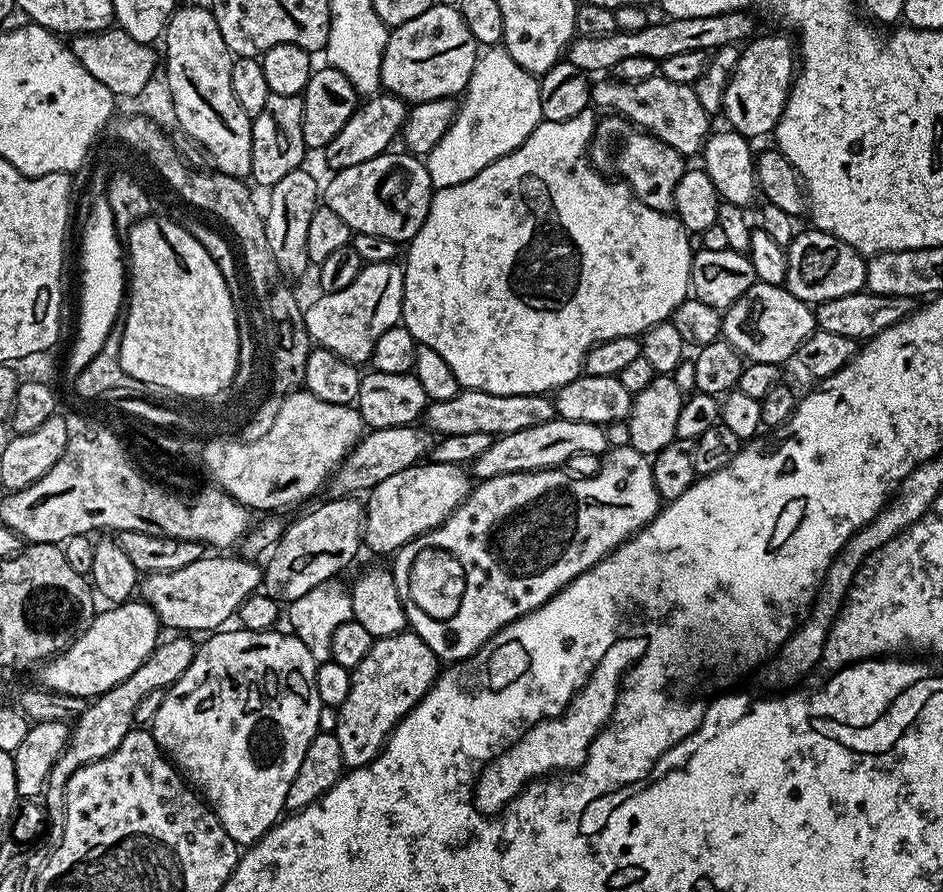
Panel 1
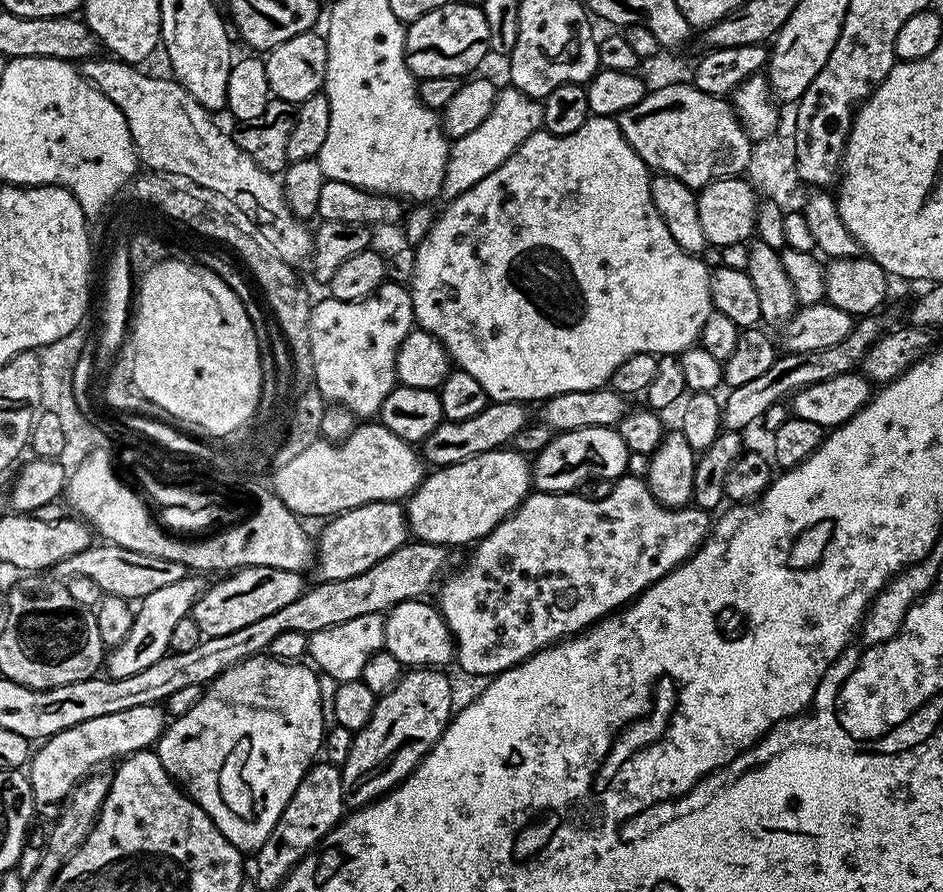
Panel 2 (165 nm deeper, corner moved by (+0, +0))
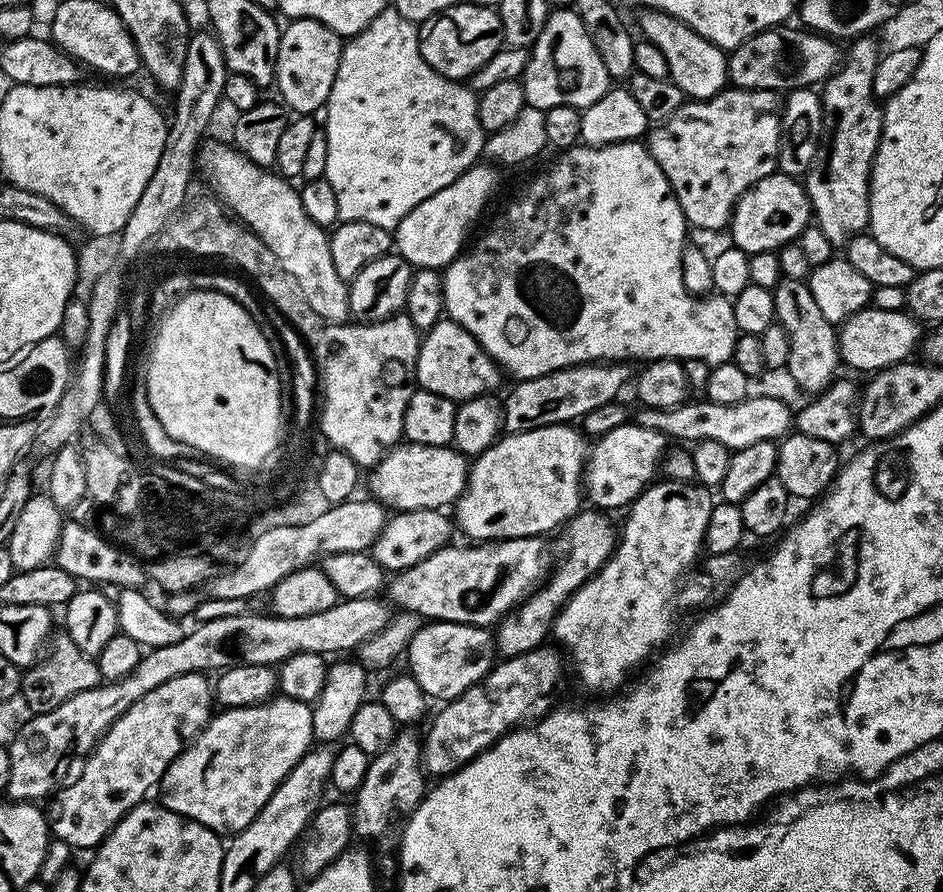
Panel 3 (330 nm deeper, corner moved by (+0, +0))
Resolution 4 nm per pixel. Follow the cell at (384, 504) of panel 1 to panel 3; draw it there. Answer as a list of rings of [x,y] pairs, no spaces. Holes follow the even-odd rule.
[[[555,424],[554,426],[542,426],[538,430],[526,430],[522,434],[514,434],[513,432],[501,435],[496,443],[491,444],[481,456],[475,457],[471,461],[468,469],[468,484],[464,487],[464,493],[454,505],[454,524],[457,529],[460,528],[469,536],[472,542],[491,542],[494,540],[513,540],[514,538],[526,538],[527,536],[544,536],[552,532],[556,527],[567,525],[568,521],[581,511],[582,504],[582,481],[584,478],[584,467],[588,460],[590,444],[579,427],[572,424]]]

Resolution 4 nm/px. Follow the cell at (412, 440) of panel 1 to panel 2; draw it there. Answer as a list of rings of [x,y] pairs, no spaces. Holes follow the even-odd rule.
[[[498,400],[489,402],[482,414],[474,414],[474,418],[444,420],[422,441],[423,459],[436,468],[445,468],[466,458],[474,458],[478,454],[494,452],[497,448],[505,447],[511,443],[514,434],[518,434],[518,430],[522,430],[530,422],[528,408],[527,403],[519,400]]]

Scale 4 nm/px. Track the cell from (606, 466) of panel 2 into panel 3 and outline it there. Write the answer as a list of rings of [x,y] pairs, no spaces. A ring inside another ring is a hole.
[[[635,422],[614,427],[608,434],[599,437],[589,449],[582,481],[587,501],[589,498],[595,509],[606,512],[629,507],[655,479],[667,448],[667,437],[648,427]]]

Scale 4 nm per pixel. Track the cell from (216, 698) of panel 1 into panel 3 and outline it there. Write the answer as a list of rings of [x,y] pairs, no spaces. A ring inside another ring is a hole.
[[[280,694],[258,706],[217,711],[208,725],[170,762],[158,785],[159,803],[174,814],[193,820],[217,834],[235,834],[253,822],[294,766],[313,747],[312,708]]]

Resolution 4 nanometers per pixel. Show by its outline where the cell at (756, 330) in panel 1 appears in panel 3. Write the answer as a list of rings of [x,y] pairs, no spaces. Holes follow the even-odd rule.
[[[875,306],[855,312],[838,328],[840,342],[840,359],[845,365],[857,368],[863,374],[880,372],[895,364],[903,364],[912,351],[917,351],[922,340],[921,325],[915,316],[907,311],[882,310]]]

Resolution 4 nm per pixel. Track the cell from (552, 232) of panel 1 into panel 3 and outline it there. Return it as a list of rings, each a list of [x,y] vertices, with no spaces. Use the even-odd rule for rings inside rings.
[[[627,140],[626,142],[618,142],[617,144],[607,144],[606,146],[598,146],[597,148],[589,148],[587,146],[577,146],[575,148],[566,148],[559,153],[560,156],[553,162],[549,168],[544,168],[508,205],[504,208],[504,213],[475,240],[467,250],[460,253],[443,269],[440,289],[444,295],[444,312],[447,319],[458,322],[458,326],[462,326],[462,330],[466,330],[472,335],[482,346],[482,350],[486,350],[486,354],[490,354],[490,358],[505,373],[512,375],[513,381],[529,380],[530,378],[538,378],[542,374],[550,374],[554,370],[562,370],[569,368],[575,364],[590,364],[593,362],[633,362],[632,360],[640,360],[639,362],[647,362],[649,360],[679,360],[681,362],[690,358],[698,358],[702,362],[713,366],[718,364],[727,364],[734,354],[734,346],[738,329],[734,322],[734,310],[732,309],[732,300],[721,294],[709,294],[703,298],[691,296],[686,290],[686,286],[682,282],[682,254],[686,247],[686,221],[682,214],[682,206],[678,206],[678,198],[674,194],[674,190],[670,186],[670,182],[666,178],[666,174],[662,174],[662,166],[658,166],[658,162],[654,162],[654,158],[648,152],[647,147],[640,140]]]

